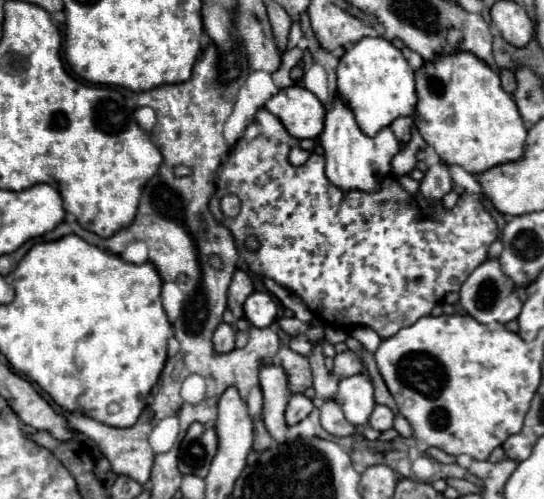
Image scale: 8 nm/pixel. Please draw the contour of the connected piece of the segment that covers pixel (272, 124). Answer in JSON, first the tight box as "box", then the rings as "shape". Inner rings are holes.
{"box":[210,108,498,338],"shape":[[[266,108],[258,110],[254,122],[246,128],[246,134],[236,146],[232,146],[228,160],[220,168],[216,182],[218,190],[210,202],[210,210],[236,238],[236,248],[248,268],[298,294],[316,320],[322,320],[328,326],[346,326],[344,330],[352,326],[370,326],[384,334],[384,338],[390,338],[418,318],[430,316],[432,308],[444,300],[446,294],[458,292],[466,276],[488,258],[488,248],[498,238],[498,224],[484,208],[482,196],[462,192],[452,210],[446,210],[442,202],[434,200],[430,218],[426,218],[416,200],[392,176],[386,176],[374,192],[350,190],[344,196],[344,192],[326,178],[324,156],[312,152],[308,162],[298,168],[288,162],[290,148],[298,144],[300,148],[312,150],[314,140],[290,136],[274,114]],[[228,194],[240,198],[242,208],[236,218],[228,218],[220,210],[220,198]],[[248,236],[258,238],[258,252],[246,250],[244,242]]]}

